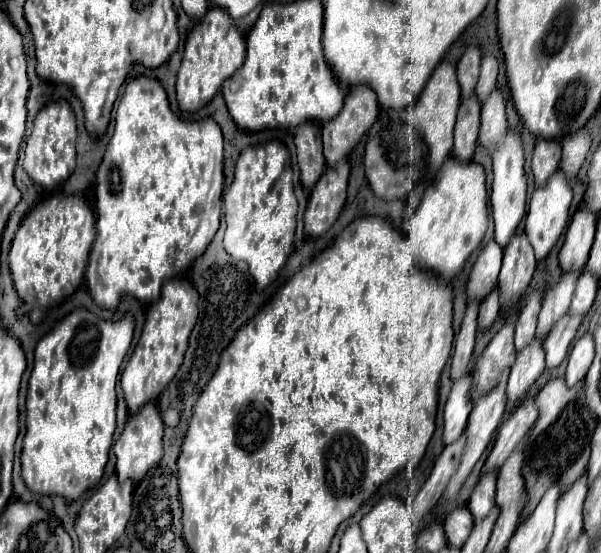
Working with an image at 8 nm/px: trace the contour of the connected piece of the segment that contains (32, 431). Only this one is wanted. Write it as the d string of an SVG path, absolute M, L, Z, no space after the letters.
M76 308L36 344L34 370L26 396L26 436L20 456L22 480L32 492L76 500L82 492L100 482L116 430L118 370L130 348L132 334L134 318L128 312L120 320L102 320L84 308Z

